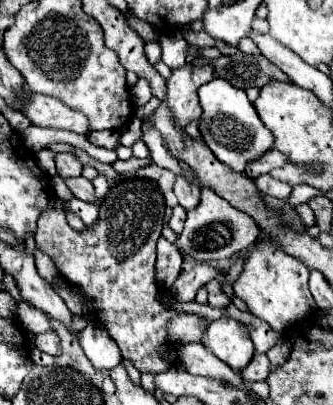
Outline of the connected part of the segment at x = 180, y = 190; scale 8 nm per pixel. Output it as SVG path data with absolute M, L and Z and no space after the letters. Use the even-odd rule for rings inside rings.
M177 176L173 192L179 198L179 206L183 206L185 210L193 210L199 204L199 192L201 192L201 188L195 186L195 184L187 184L187 180L181 178L181 176Z

